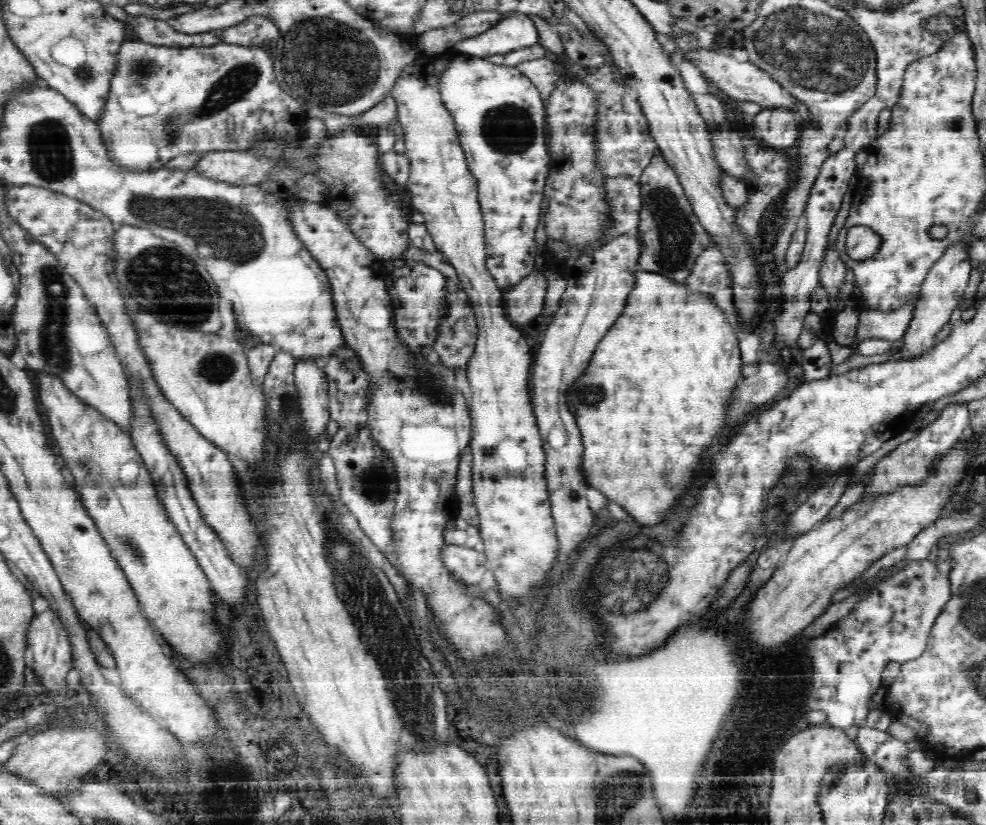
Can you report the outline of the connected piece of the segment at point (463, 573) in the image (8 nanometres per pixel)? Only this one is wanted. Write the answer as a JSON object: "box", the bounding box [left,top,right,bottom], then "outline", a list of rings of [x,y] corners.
{"box":[441,544,486,584],"outline":[[[450,544],[444,546],[441,556],[458,581],[477,584],[486,572],[485,553],[476,552],[474,548]]]}

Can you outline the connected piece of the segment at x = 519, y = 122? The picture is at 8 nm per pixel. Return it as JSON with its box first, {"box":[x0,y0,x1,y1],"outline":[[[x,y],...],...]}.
{"box":[438,53,551,292],"outline":[[[455,53],[442,68],[445,72],[439,77],[438,92],[454,117],[466,163],[478,181],[478,200],[485,224],[486,269],[499,291],[508,292],[536,271],[536,228],[540,224],[540,204],[551,161],[544,134],[544,101],[537,85],[516,67],[493,64],[486,57]]]}

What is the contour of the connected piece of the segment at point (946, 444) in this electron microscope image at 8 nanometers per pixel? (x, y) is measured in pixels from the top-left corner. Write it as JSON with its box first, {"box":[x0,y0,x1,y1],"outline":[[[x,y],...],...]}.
{"box":[862,402,970,497],"outline":[[[966,402],[946,406],[940,416],[927,424],[925,428],[919,429],[915,437],[899,444],[875,464],[873,475],[868,481],[868,486],[866,486],[862,496],[868,497],[870,494],[889,493],[892,489],[898,489],[901,485],[918,485],[927,476],[927,466],[931,464],[931,461],[934,461],[939,454],[946,453],[959,440],[967,424],[970,424],[970,419]]]}

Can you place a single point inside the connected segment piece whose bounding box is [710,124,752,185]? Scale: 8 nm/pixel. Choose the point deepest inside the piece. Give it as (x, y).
(729, 147)

